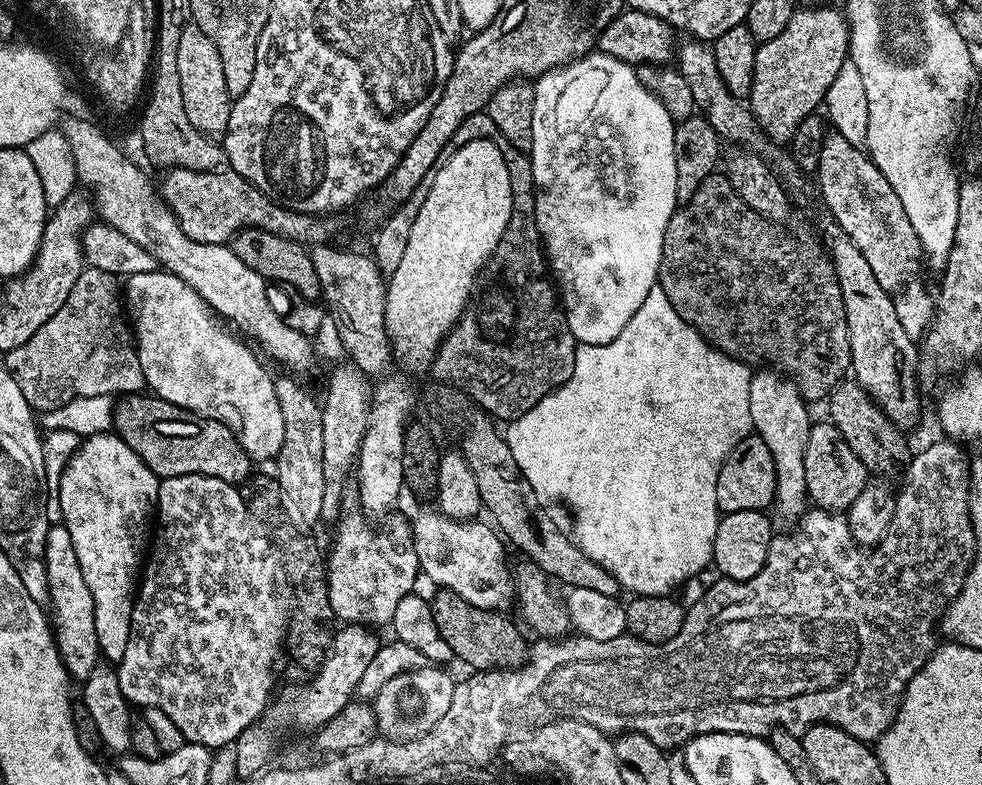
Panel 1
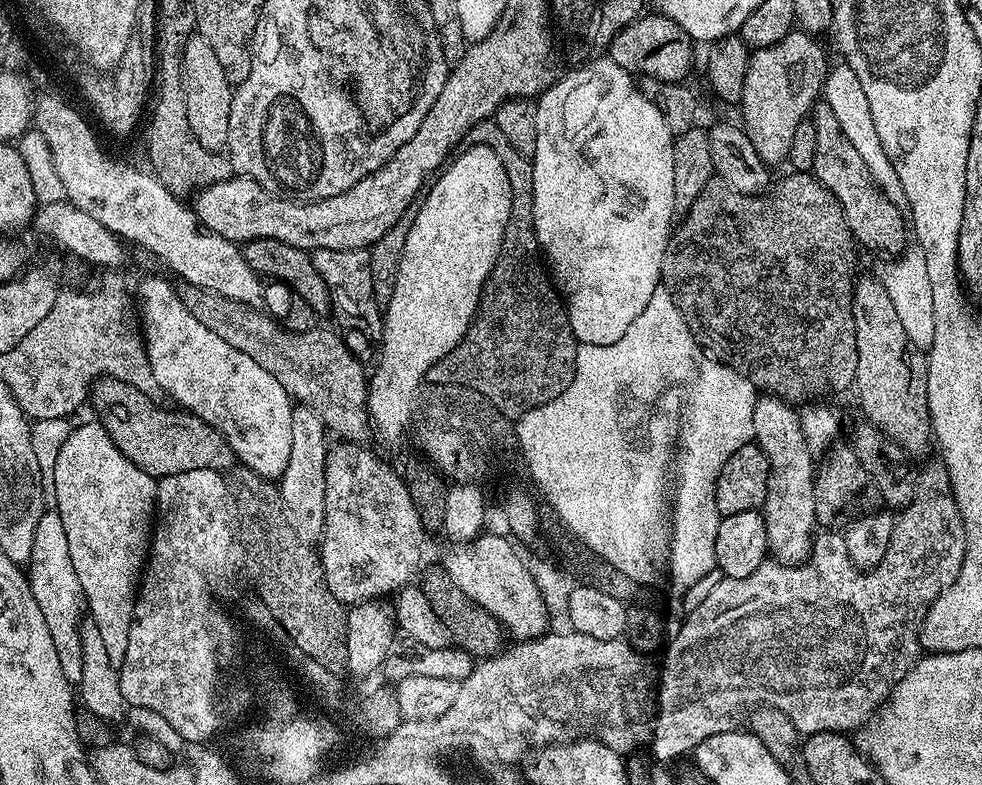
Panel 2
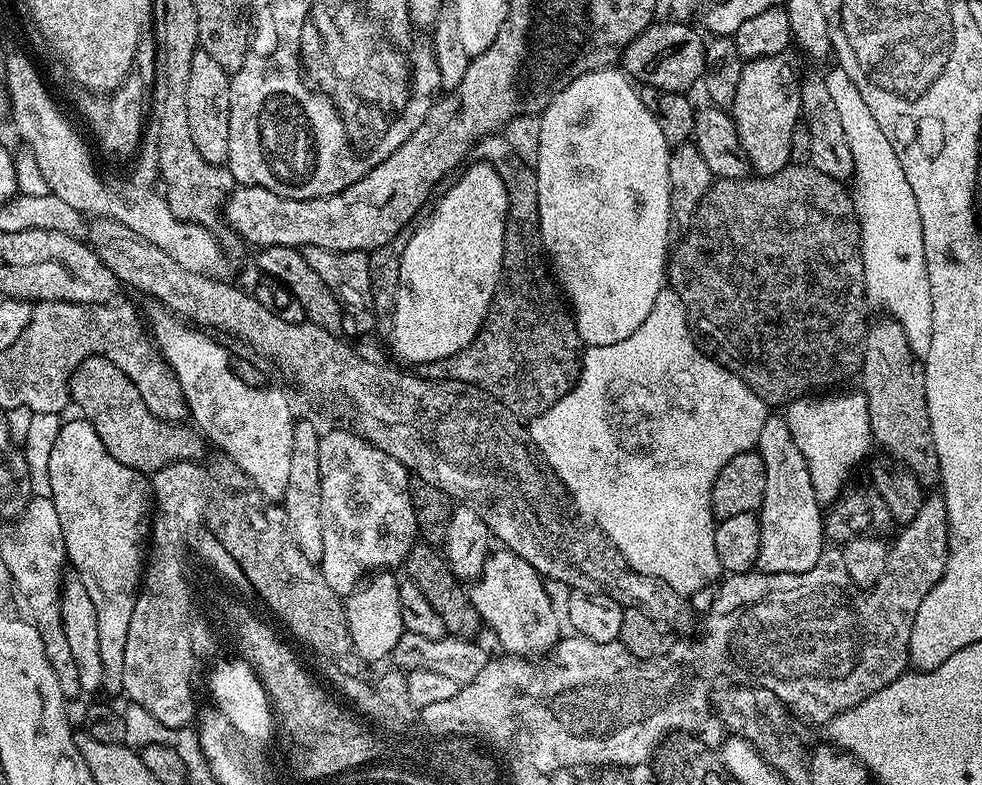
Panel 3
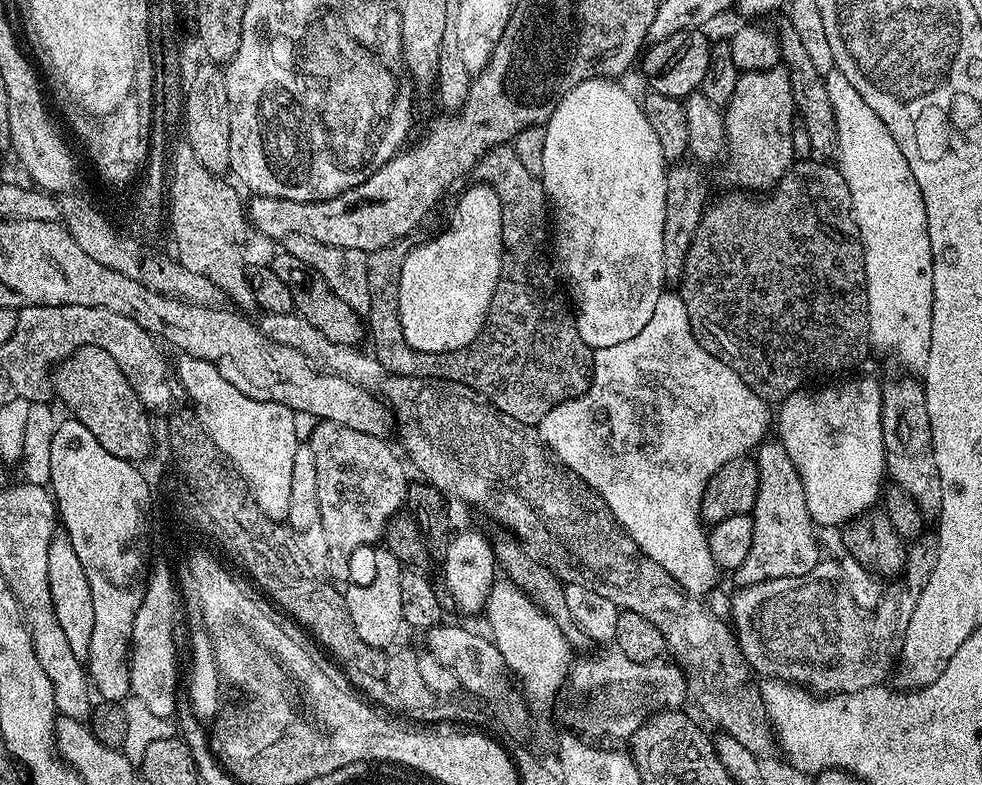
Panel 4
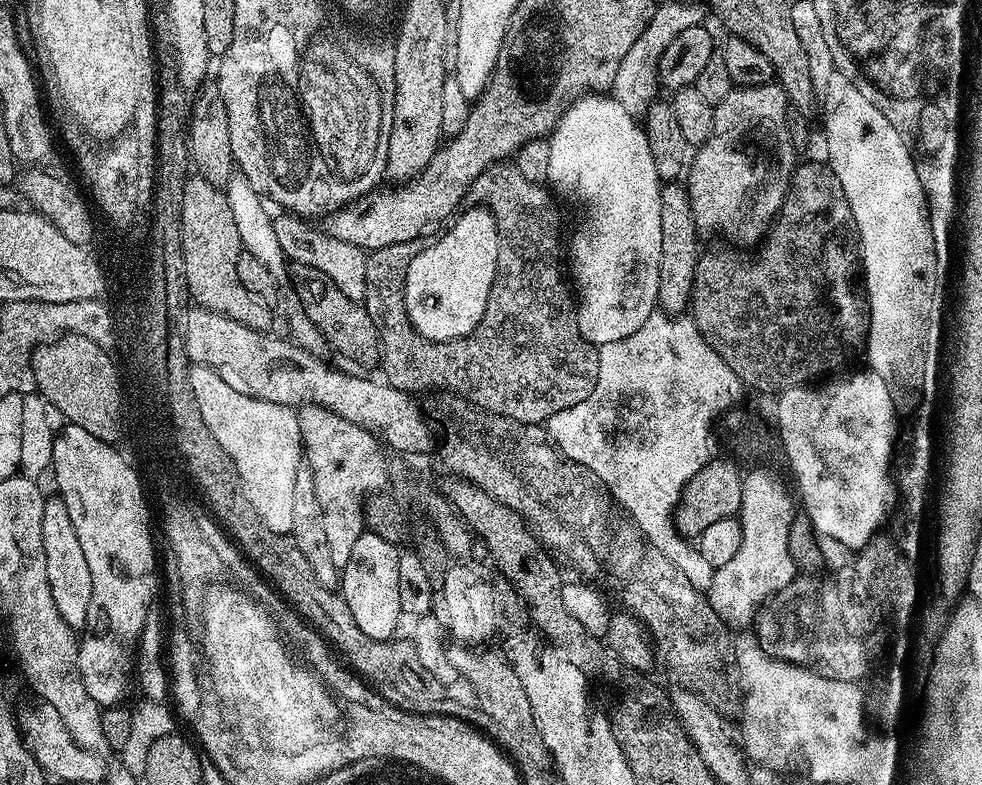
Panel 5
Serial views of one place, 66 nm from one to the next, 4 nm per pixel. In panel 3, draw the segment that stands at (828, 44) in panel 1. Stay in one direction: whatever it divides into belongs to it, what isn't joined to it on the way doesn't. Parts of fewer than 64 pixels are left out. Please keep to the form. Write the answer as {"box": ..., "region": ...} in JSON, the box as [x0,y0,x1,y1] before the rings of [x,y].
{"box":[730,50,801,177],"region":[[[789,50],[782,54],[770,54],[770,58],[750,60],[742,66],[742,78],[738,82],[738,94],[730,109],[736,123],[738,138],[751,171],[757,177],[772,176],[790,162],[790,142],[800,119],[801,73],[796,73],[801,57]]]}

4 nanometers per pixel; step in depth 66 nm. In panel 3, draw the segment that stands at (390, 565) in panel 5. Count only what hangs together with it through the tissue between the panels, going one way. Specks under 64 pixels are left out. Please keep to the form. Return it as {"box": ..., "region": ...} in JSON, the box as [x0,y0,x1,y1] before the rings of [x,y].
{"box":[346,570,405,661],"region":[[[381,570],[347,597],[346,620],[349,623],[350,638],[353,639],[353,650],[361,661],[384,659],[387,661],[405,632],[400,605],[401,581],[395,580],[392,576],[395,575],[391,571]]]}

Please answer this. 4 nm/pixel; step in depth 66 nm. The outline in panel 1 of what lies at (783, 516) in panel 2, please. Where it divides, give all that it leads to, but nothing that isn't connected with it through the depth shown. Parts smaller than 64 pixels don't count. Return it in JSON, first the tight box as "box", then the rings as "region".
{"box":[750,370,814,518],"region":[[[776,370],[759,371],[753,371],[750,382],[750,418],[755,435],[760,436],[762,442],[766,442],[770,458],[774,458],[776,475],[774,508],[784,516],[799,518],[804,515],[806,505],[809,503],[804,459],[806,438],[810,438],[814,420],[813,417],[808,417],[809,405],[787,376]]]}

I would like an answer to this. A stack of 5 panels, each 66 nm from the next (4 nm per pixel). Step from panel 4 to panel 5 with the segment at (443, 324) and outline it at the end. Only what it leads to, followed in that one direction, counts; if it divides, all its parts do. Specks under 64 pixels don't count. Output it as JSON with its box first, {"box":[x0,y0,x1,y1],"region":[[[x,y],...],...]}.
{"box":[404,207,501,340],"region":[[[465,207],[433,244],[425,248],[423,245],[417,251],[406,270],[404,313],[412,329],[427,340],[457,340],[469,336],[478,326],[490,298],[501,241],[498,226],[487,208],[468,207],[472,208]]]}

